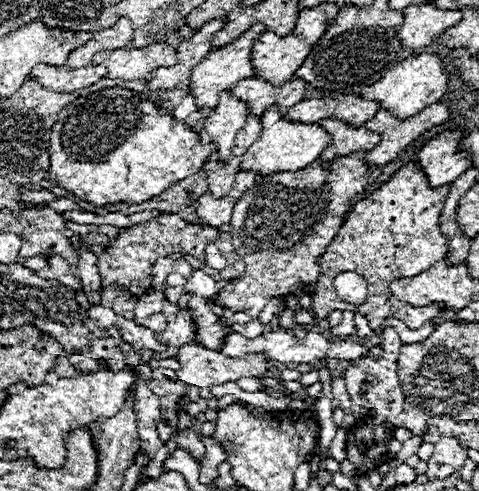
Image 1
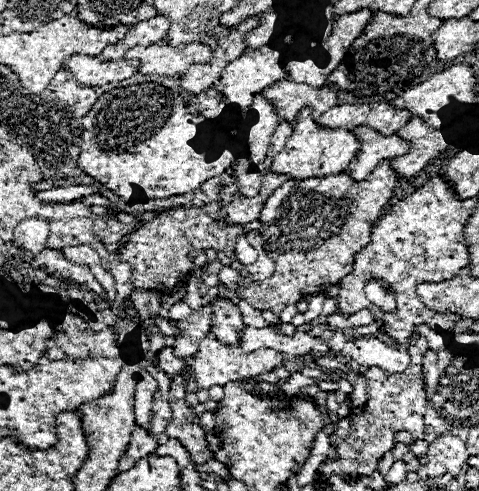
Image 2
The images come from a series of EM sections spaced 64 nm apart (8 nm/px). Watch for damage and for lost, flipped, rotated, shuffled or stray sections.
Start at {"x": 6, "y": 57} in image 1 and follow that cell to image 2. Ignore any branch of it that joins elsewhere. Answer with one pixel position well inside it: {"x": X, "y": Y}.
{"x": 36, "y": 57}

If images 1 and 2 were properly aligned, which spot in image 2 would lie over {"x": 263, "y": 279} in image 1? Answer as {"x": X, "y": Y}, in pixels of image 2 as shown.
{"x": 291, "y": 277}

